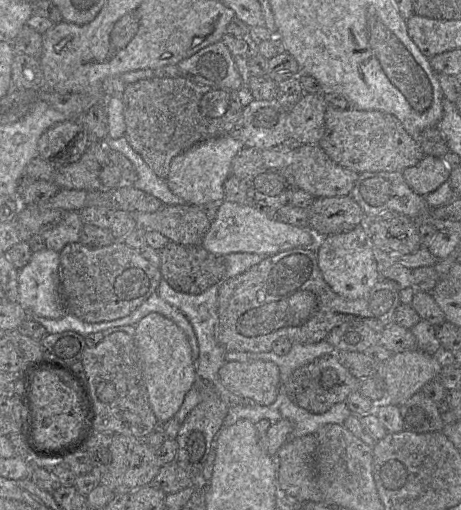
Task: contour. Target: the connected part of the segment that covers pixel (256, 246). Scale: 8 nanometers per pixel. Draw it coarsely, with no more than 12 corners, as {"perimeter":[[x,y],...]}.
{"perimeter":[[248,204],[217,205],[200,246],[271,256],[315,247],[309,228]]}

